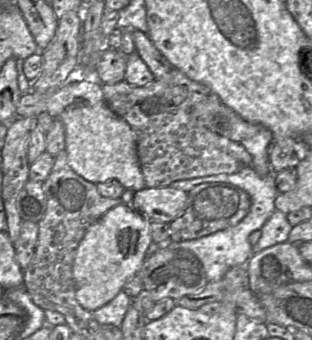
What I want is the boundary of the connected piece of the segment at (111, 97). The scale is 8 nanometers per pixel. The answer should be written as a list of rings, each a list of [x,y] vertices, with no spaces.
[[[173,68],[159,79],[146,86],[133,86],[126,81],[102,85],[103,97],[108,107],[124,119],[135,132],[137,154],[145,187],[162,188],[179,180],[192,179],[217,174],[233,174],[244,165],[236,158],[210,141],[210,135],[191,116],[192,107],[199,102],[220,102],[219,97],[206,85],[189,79],[181,71]]]

